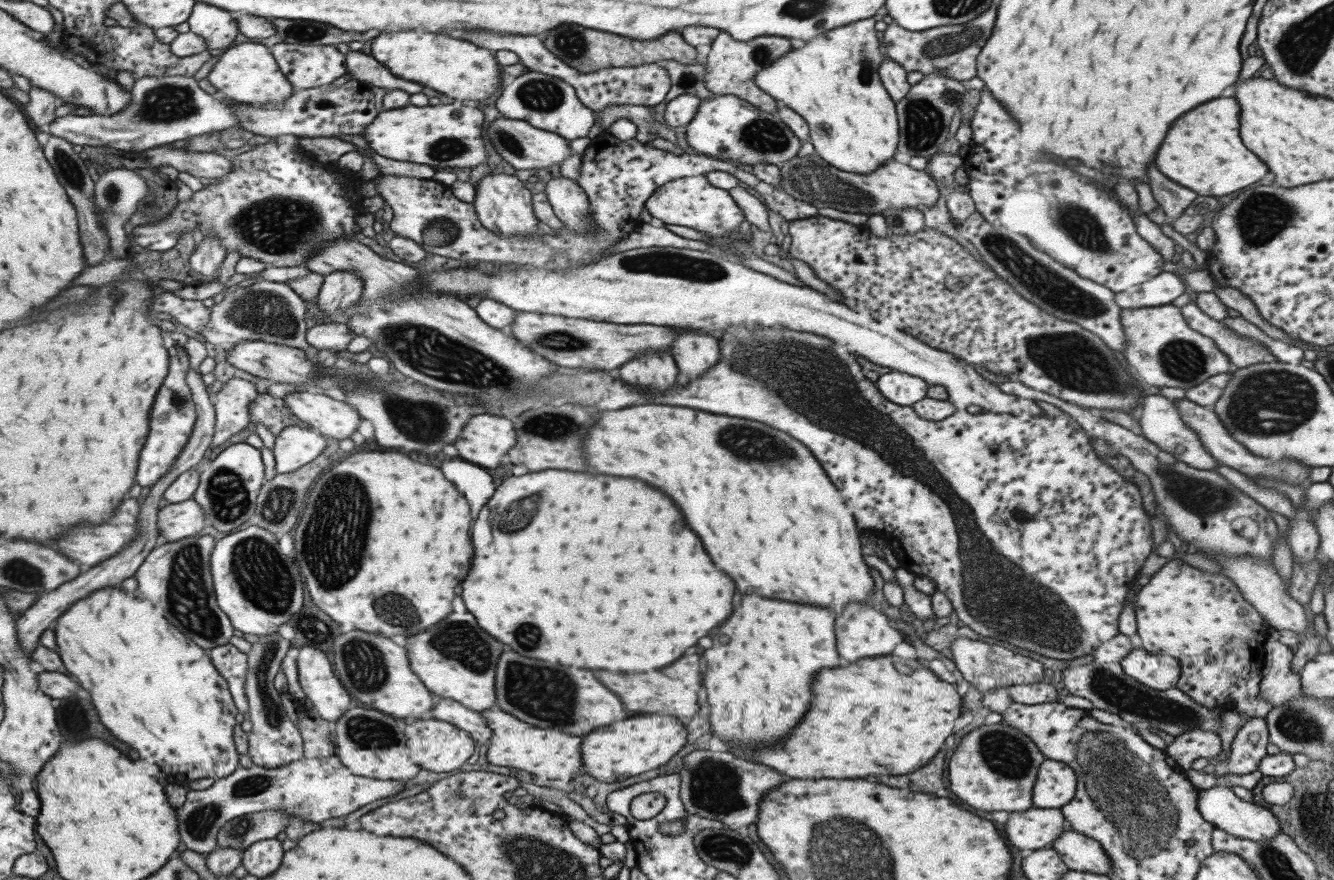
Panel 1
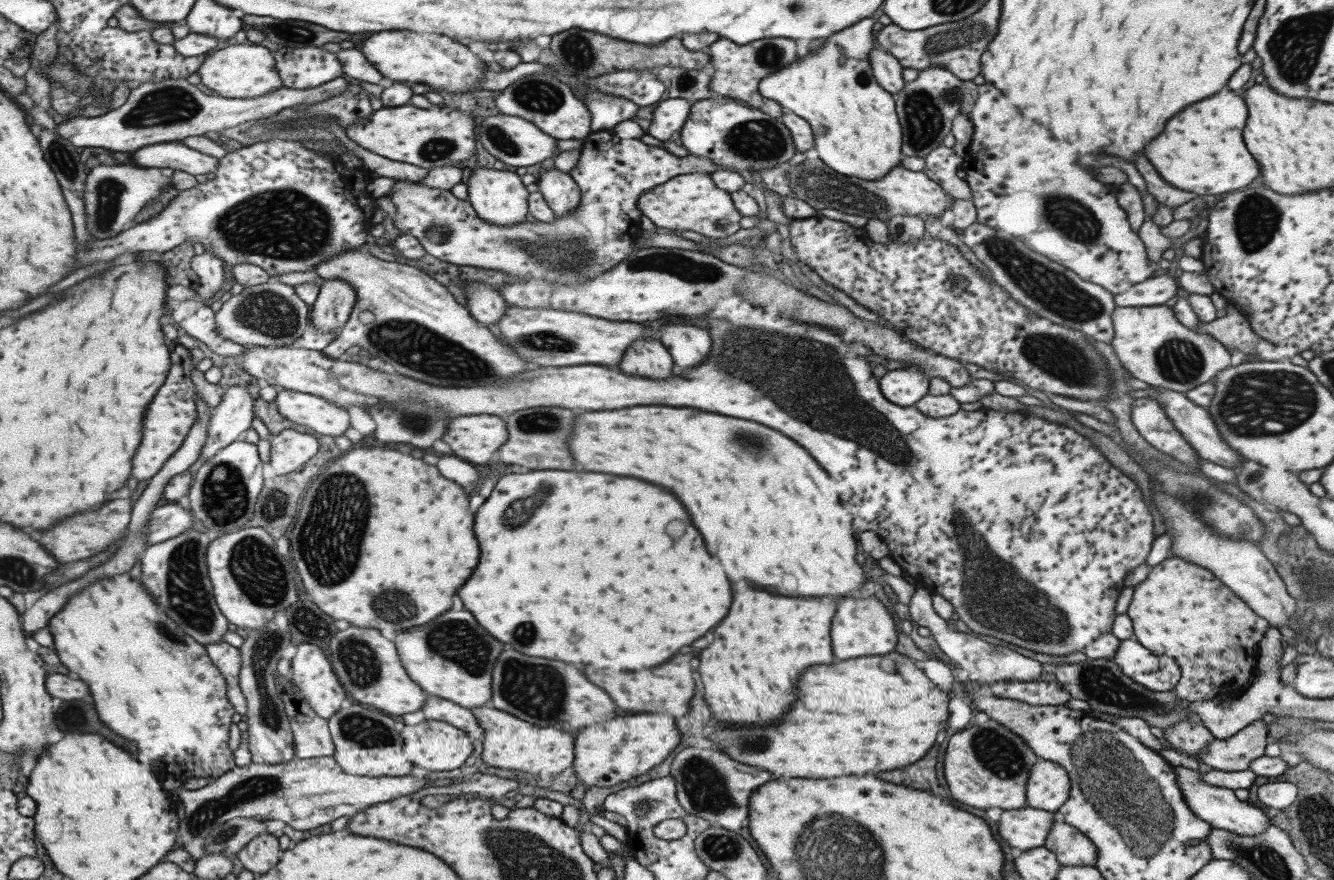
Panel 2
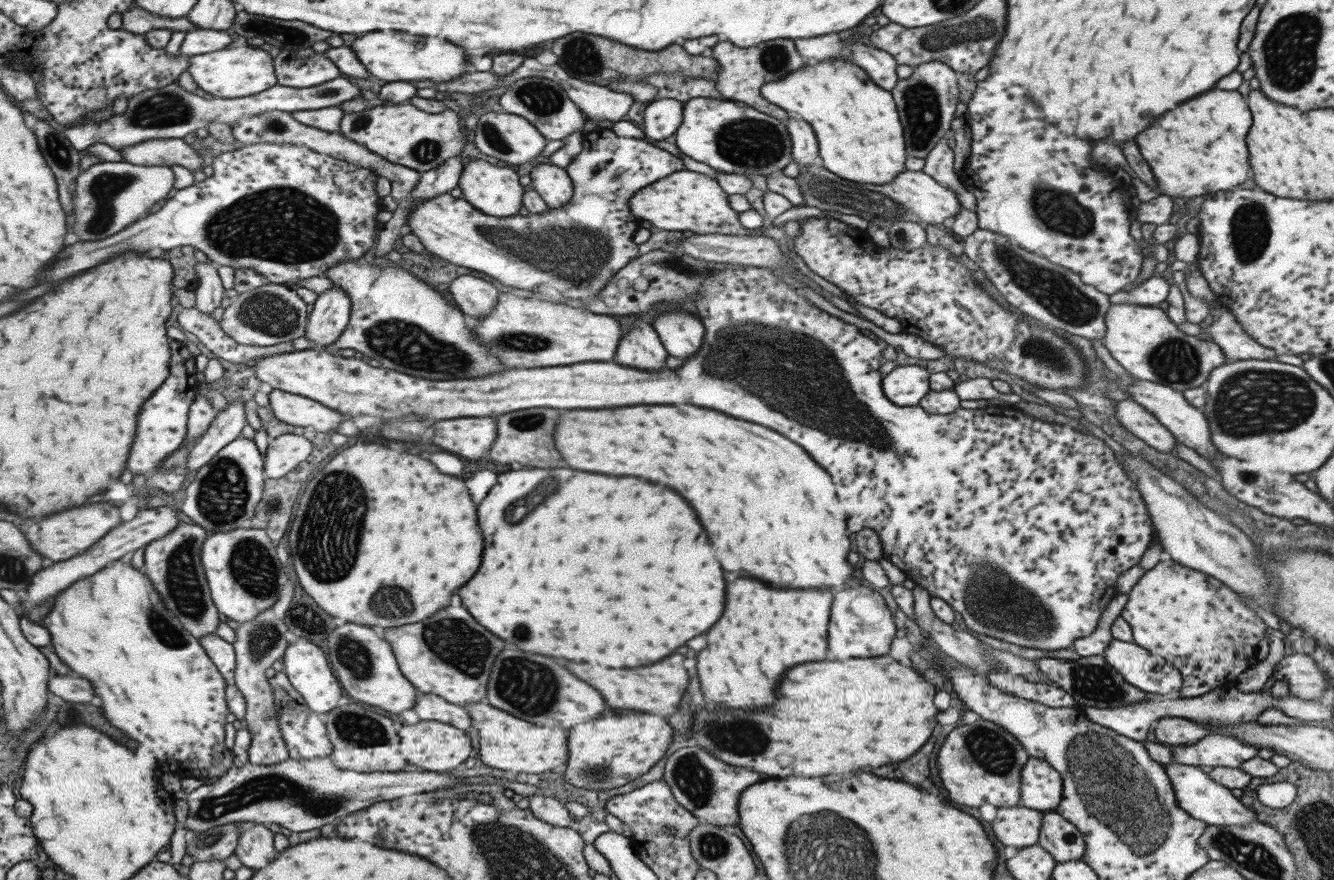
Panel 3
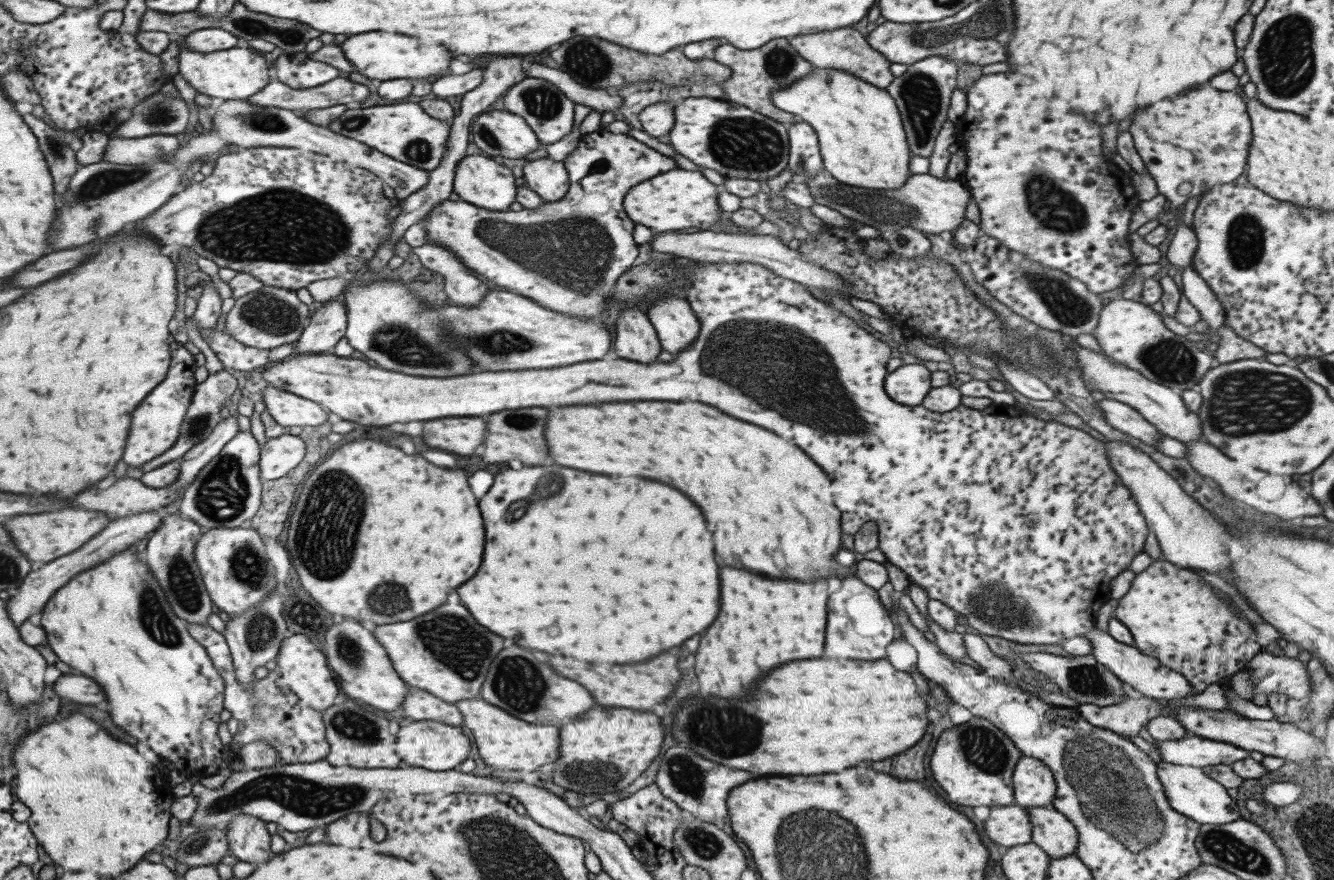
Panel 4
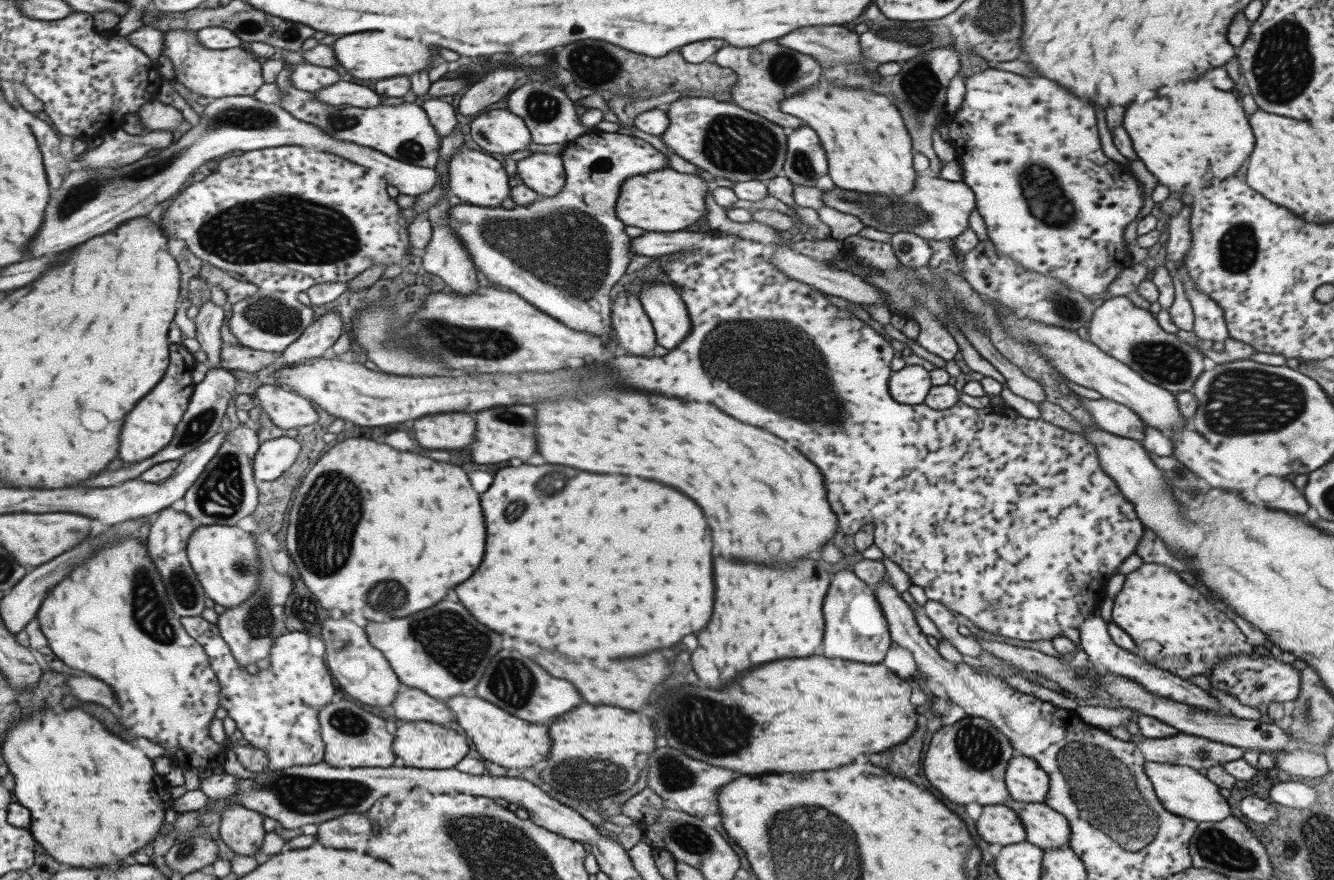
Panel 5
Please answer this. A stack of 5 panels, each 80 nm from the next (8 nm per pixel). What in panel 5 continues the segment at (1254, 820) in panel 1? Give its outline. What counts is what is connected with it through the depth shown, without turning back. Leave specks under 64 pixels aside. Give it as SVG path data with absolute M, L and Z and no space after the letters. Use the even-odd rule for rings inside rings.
M1143 761L1142 772L1151 783L1161 807L1171 814L1194 820L1196 823L1219 822L1222 818L1230 815L1226 798L1219 795L1218 786L1209 782L1203 771L1195 770L1189 766Z

